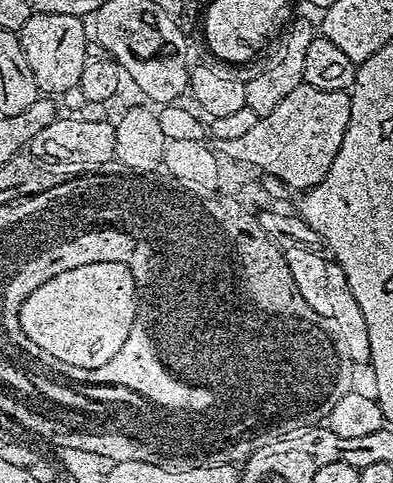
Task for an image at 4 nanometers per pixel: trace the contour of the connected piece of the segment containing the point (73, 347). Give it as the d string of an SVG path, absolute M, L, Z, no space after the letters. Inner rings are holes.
M95 262L67 270L30 294L21 308L20 318L21 326L30 336L32 344L42 346L45 355L53 360L88 368L103 366L118 354L126 336L131 333L132 280L128 280L128 272L124 272L124 267L118 262Z

